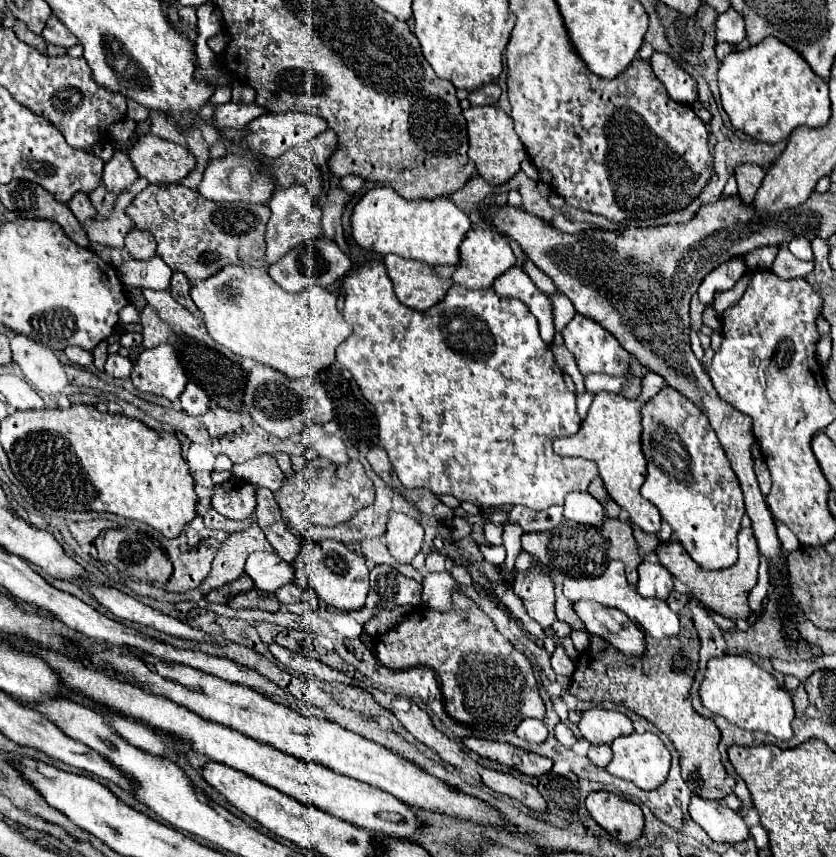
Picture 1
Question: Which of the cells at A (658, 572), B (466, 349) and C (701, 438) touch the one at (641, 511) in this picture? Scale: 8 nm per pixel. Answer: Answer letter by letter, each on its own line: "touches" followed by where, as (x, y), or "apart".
A: apart
B: touches (573, 456)
C: touches (646, 459)

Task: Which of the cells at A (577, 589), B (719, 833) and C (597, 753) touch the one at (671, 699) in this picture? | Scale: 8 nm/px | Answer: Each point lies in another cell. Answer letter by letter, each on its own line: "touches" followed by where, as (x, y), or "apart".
A: touches (667, 638)
B: touches (707, 799)
C: apart

